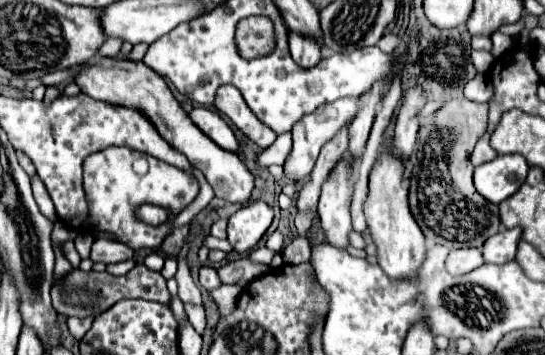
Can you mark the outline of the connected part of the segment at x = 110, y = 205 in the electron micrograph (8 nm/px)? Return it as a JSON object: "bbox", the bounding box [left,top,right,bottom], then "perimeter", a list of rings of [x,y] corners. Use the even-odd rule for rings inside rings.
{"bbox":[83,146,199,250],"perimeter":[[[109,146],[107,150],[95,152],[85,158],[83,164],[85,170],[85,194],[89,200],[89,220],[99,232],[109,232],[115,234],[115,238],[133,250],[139,248],[157,248],[161,246],[163,238],[171,230],[173,218],[193,202],[193,198],[199,192],[199,184],[195,178],[189,178],[189,174],[177,170],[175,166],[169,166],[167,162],[161,162],[149,154],[131,150],[131,148],[119,148],[119,146]],[[145,158],[149,162],[147,174],[137,174],[133,170],[133,162]],[[143,202],[165,206],[173,210],[173,218],[161,226],[147,226],[135,218],[135,208]]]}

